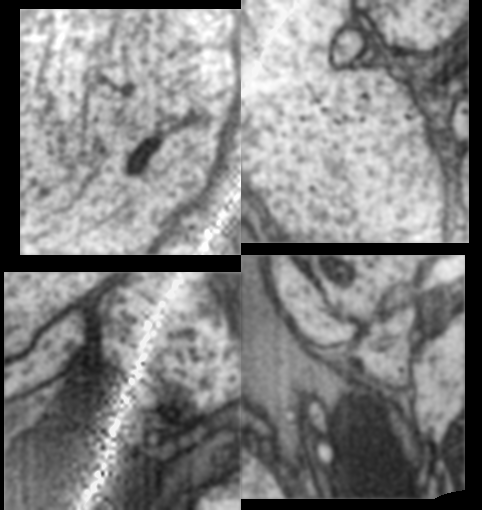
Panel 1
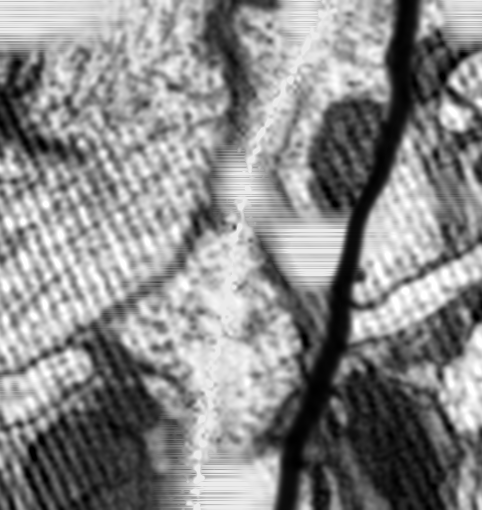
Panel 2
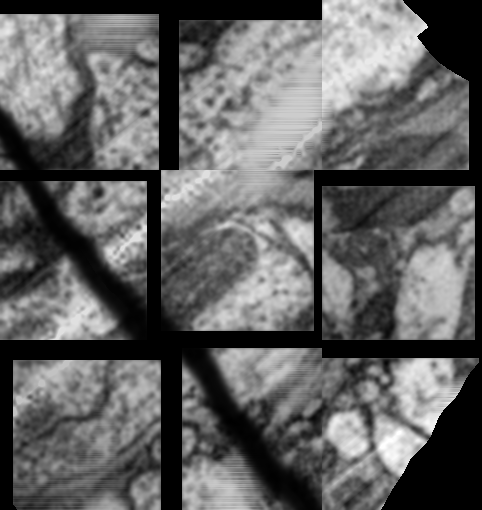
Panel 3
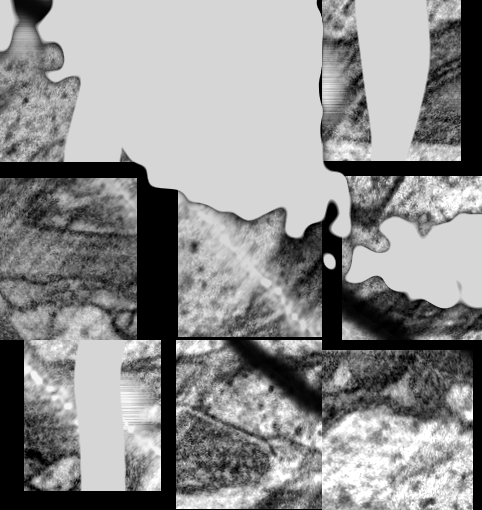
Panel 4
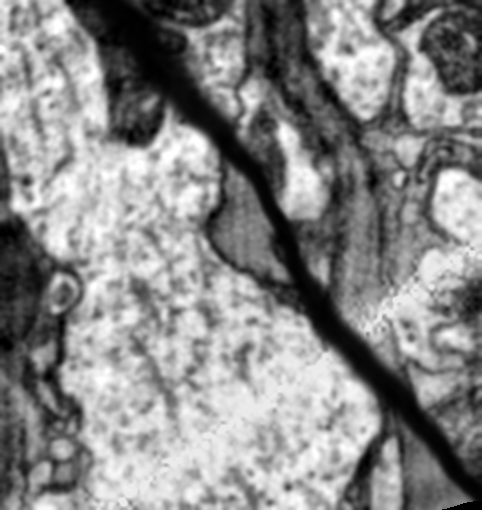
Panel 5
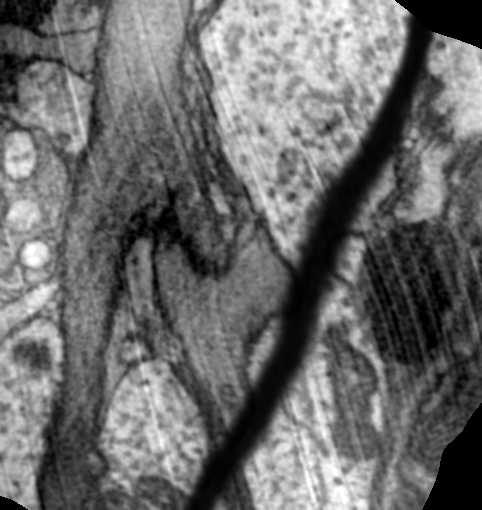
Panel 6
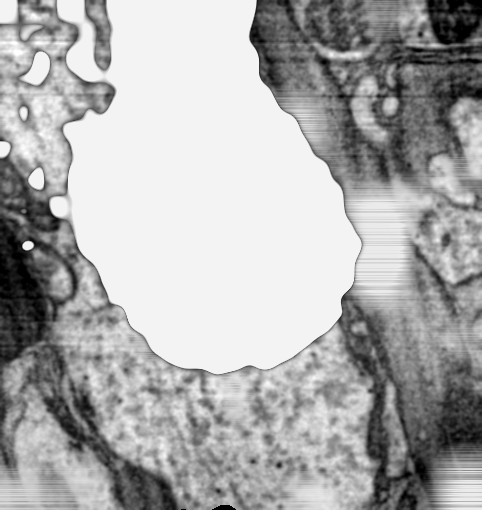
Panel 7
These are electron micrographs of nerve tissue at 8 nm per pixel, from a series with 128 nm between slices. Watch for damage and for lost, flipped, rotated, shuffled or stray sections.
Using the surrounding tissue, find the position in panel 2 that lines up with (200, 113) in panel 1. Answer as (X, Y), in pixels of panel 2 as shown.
(217, 122)

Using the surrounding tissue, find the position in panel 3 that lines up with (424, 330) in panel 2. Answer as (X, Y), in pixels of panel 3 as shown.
(367, 278)

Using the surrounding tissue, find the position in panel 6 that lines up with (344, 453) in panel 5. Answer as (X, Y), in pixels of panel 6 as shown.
(252, 0)

